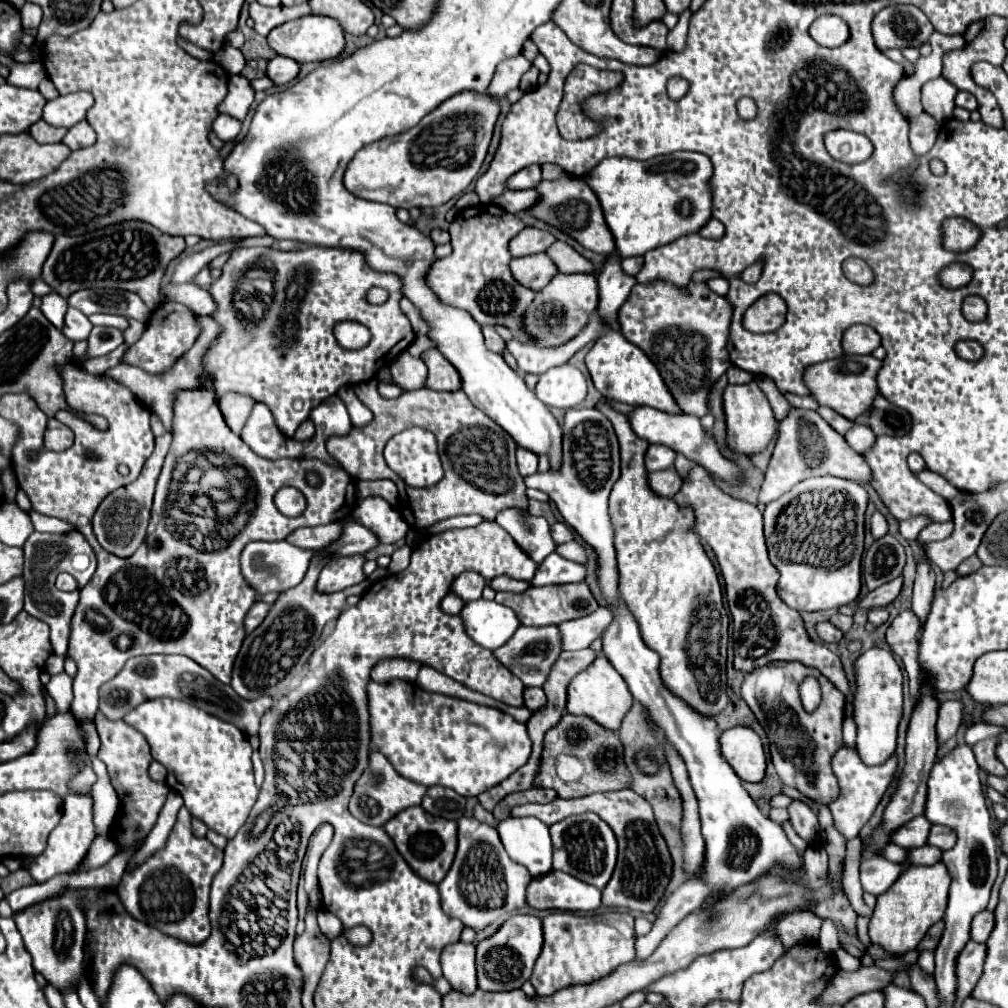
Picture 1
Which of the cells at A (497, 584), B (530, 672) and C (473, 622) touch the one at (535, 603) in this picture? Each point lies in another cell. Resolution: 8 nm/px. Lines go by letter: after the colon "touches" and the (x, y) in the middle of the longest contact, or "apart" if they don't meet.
A: touches (513, 592)
B: touches (539, 626)
C: touches (509, 608)

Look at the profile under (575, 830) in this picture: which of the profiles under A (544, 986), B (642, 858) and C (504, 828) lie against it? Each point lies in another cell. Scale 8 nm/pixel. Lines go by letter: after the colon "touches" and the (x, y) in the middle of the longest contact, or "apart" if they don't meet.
A: apart
B: touches (611, 830)
C: touches (552, 847)

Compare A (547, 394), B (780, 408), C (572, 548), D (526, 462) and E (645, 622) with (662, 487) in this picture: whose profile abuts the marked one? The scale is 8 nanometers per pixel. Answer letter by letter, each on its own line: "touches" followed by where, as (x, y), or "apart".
A: apart
B: apart
C: apart
D: apart
E: touches (654, 490)

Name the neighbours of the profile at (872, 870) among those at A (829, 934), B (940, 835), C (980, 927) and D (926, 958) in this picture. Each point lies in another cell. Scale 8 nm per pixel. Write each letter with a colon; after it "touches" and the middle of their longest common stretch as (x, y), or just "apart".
A: apart
B: apart
C: apart
D: apart

